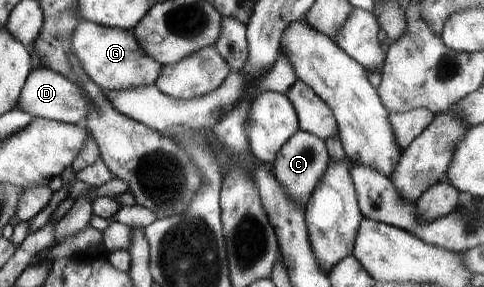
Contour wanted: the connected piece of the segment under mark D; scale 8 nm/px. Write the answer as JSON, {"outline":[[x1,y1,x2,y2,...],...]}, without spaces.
{"outline":[[39,67,39,69,32,69,29,72,29,77,25,81,23,89,21,89,16,107,19,111,29,113,31,117,55,119,71,124,82,124,87,119,87,111,89,111,87,103,89,101,91,99,86,97,85,93,73,81,69,81,67,77,55,73,49,68]]}

